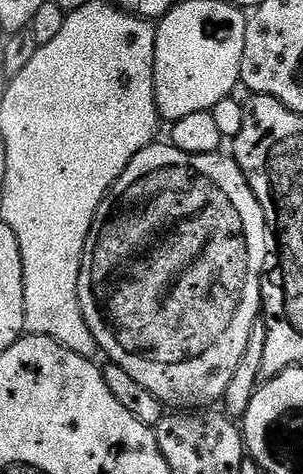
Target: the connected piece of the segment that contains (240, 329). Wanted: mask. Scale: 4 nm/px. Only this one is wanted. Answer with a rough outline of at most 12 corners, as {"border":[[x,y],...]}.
{"border":[[170,142],[97,210],[79,305],[168,409],[222,401],[269,225]]}

